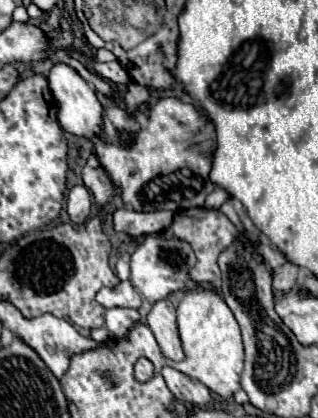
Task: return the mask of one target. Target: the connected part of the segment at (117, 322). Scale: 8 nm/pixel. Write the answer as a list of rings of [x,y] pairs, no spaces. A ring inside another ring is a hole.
[[[114,308],[106,312],[106,328],[110,330],[112,338],[122,338],[128,330],[140,322],[138,310],[132,308]]]

